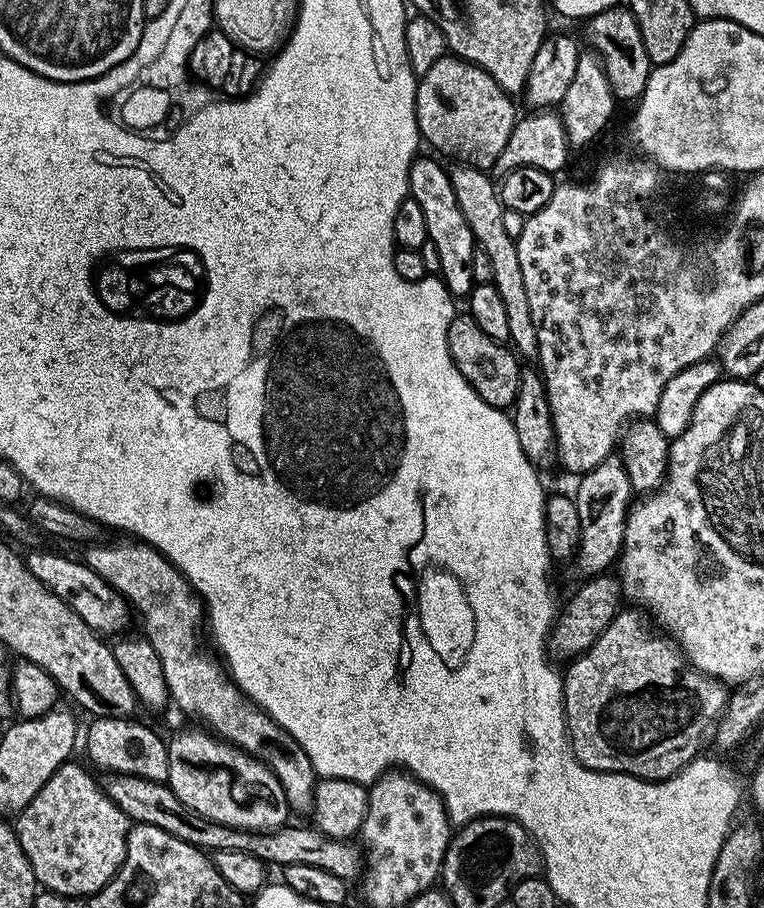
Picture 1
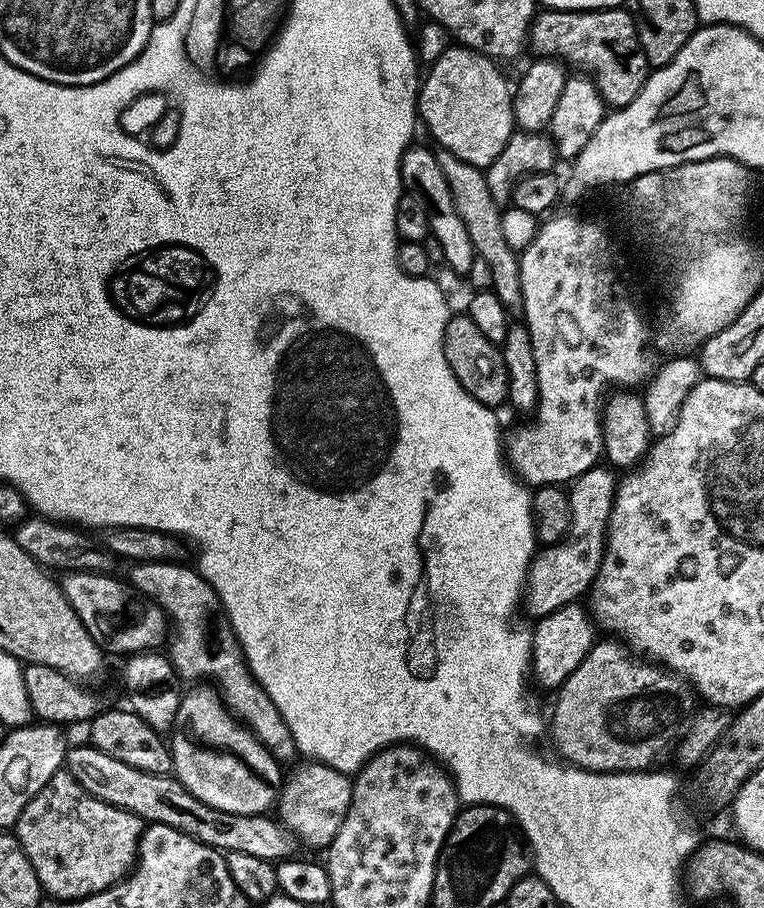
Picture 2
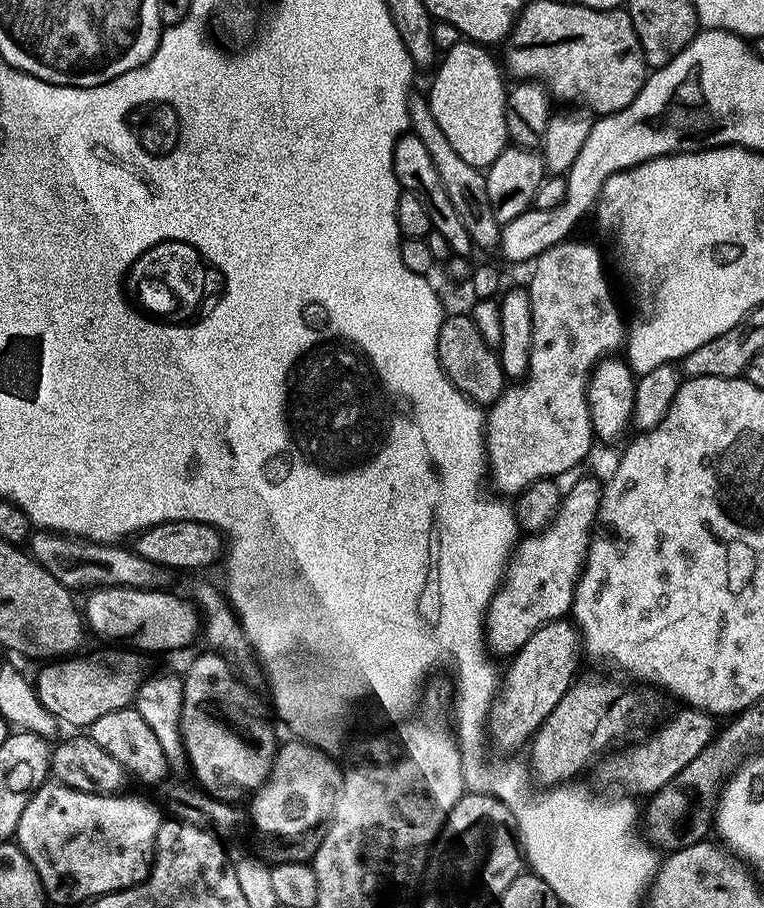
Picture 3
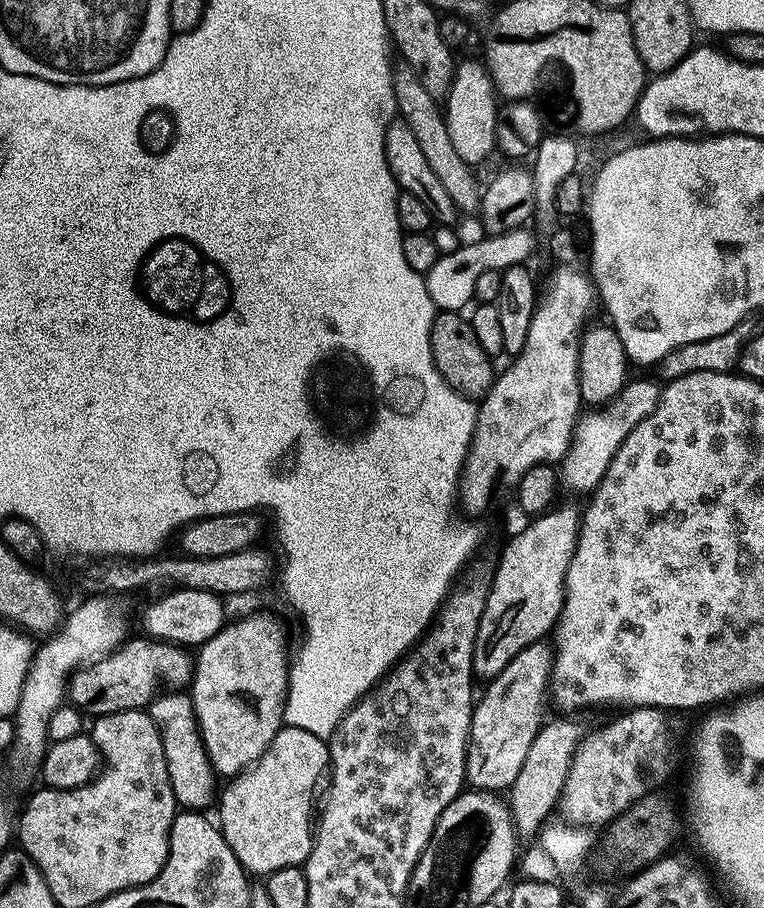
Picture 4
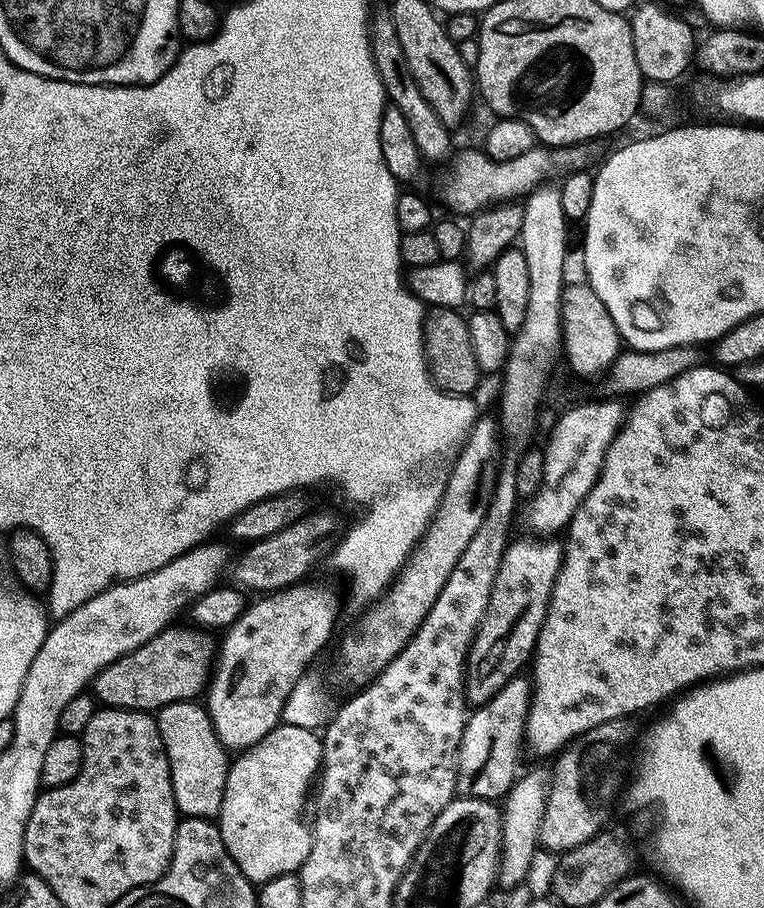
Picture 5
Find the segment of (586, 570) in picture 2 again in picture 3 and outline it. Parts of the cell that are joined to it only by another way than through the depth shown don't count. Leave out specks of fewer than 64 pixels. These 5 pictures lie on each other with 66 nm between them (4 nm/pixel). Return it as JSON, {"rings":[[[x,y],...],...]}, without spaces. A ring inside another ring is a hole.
{"rings":[[[584,476],[581,480],[574,481],[563,493],[563,500],[560,501],[560,508],[552,523],[540,532],[525,535],[513,548],[508,557],[508,566],[504,569],[504,579],[488,603],[488,614],[484,618],[484,639],[489,653],[497,657],[511,657],[528,641],[530,634],[534,634],[534,630],[546,626],[546,622],[567,617],[571,613],[580,571],[588,561],[588,547],[592,544],[601,495],[601,481],[596,481],[594,477]]]}

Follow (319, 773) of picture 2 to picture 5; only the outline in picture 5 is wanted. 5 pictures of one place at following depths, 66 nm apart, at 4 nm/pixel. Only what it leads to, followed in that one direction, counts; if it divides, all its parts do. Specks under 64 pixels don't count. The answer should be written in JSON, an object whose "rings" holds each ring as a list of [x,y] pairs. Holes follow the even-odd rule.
{"rings":[[[284,722],[237,756],[240,757],[235,757],[228,769],[218,817],[222,842],[230,858],[253,886],[270,882],[278,874],[299,873],[312,845],[304,807],[309,807],[310,793],[322,768],[323,741],[319,733]]]}

